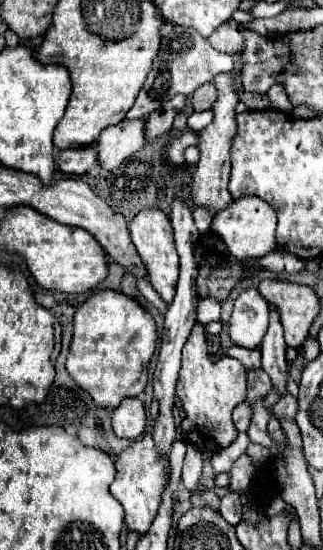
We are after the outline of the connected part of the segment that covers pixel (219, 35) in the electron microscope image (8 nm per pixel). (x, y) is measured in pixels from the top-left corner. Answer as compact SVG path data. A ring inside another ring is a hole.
M237 22L223 24L223 26L219 26L219 30L215 30L211 34L209 44L223 54L239 56L239 50L243 50L243 32L245 32L245 26L241 26Z

